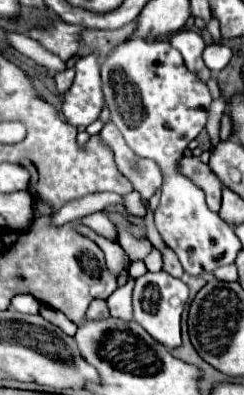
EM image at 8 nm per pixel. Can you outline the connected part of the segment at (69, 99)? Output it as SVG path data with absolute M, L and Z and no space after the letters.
M93 52L75 64L75 80L63 94L61 112L71 126L89 126L99 118L103 104L99 52Z

